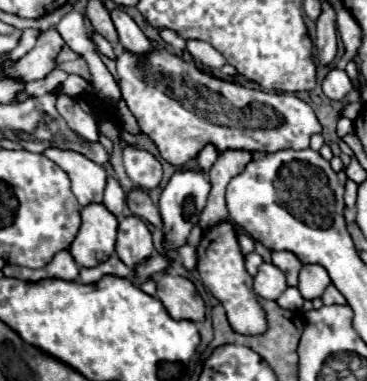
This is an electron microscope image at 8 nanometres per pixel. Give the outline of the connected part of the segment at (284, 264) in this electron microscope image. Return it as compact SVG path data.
M273 251L273 265L279 267L285 277L287 277L287 285L297 285L297 275L301 271L301 261L289 253L289 251Z

